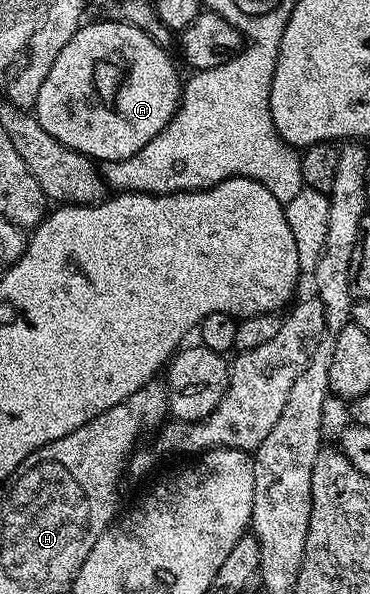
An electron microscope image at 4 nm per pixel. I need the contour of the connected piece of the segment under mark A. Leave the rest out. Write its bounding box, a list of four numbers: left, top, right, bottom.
[35,21,183,164]

